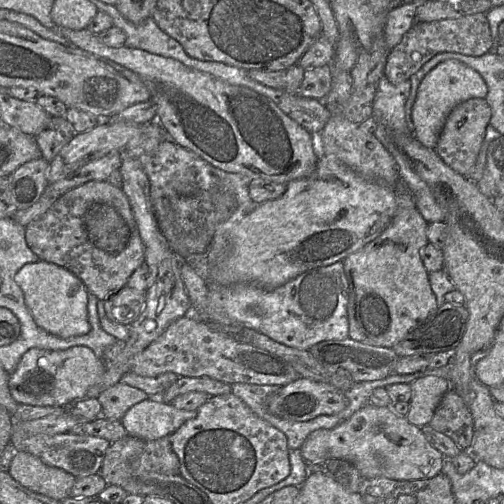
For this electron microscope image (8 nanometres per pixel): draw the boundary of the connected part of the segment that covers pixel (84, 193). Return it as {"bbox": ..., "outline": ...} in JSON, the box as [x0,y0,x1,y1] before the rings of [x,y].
{"bbox":[25,180,145,301],"outline":[[[108,180],[89,181],[66,192],[42,217],[26,226],[25,240],[40,261],[69,270],[101,301],[126,287],[129,277],[145,261],[128,198]]]}

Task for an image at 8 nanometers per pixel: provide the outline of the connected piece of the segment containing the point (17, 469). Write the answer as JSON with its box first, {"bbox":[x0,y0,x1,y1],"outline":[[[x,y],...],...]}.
{"bbox":[8,450,76,500],"outline":[[[16,450],[8,473],[22,486],[55,500],[71,497],[76,478],[63,469],[43,463],[29,452]]]}

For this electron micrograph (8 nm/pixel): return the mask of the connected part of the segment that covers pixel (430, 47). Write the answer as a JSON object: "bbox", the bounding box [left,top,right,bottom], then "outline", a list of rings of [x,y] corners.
{"bbox":[384,13,492,84],"outline":[[[476,13],[460,18],[432,22],[416,22],[391,50],[384,75],[392,84],[400,84],[411,78],[435,55],[454,52],[467,56],[481,56],[492,48],[492,38],[486,13]]]}

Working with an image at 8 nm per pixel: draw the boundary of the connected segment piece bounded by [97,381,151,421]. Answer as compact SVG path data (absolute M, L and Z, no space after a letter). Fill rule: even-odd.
M121 381L97 396L102 406L102 416L119 421L132 406L149 398L144 391Z

